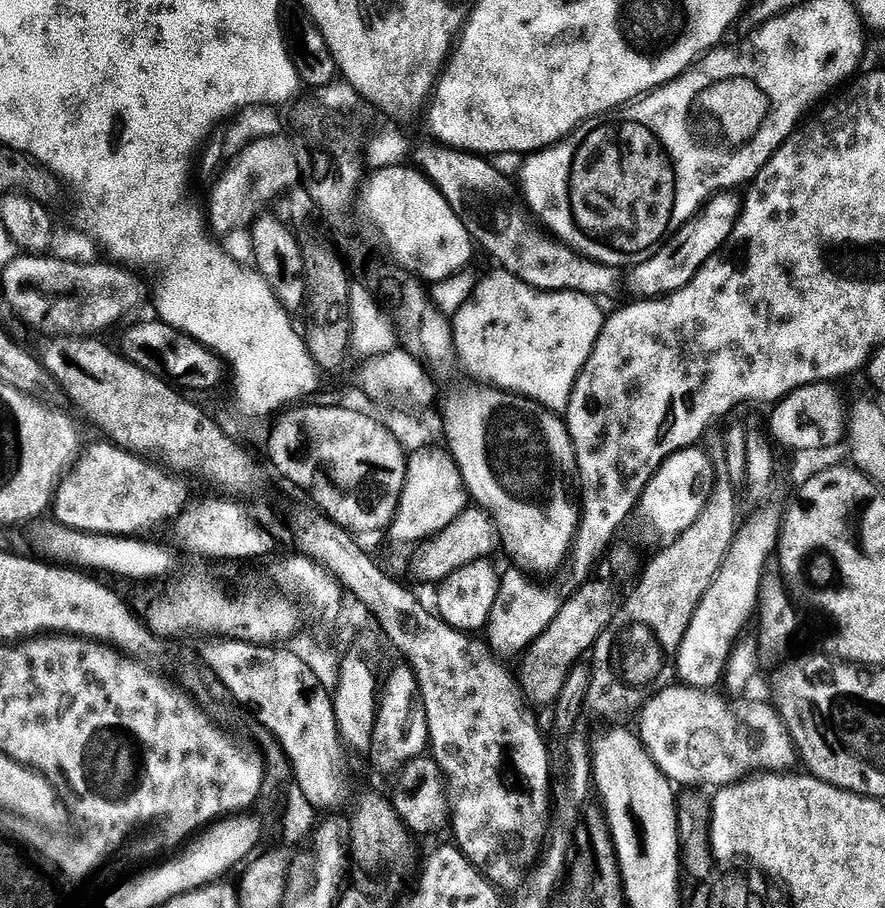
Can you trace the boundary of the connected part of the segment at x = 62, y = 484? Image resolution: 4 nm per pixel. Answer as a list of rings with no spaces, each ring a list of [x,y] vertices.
[[[111,442],[103,443],[92,444],[89,448],[87,445],[75,457],[71,467],[63,473],[59,483],[55,485],[54,513],[56,512],[56,515],[54,515],[54,520],[56,523],[78,532],[118,536],[138,534],[142,528],[150,528],[168,517],[171,519],[180,514],[186,502],[184,502],[184,488],[180,485],[183,483],[179,479],[173,478],[163,467],[149,462],[143,456],[125,452],[124,449],[117,448]]]

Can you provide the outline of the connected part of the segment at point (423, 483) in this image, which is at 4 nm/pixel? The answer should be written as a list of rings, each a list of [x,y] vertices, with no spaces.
[[[437,445],[420,449],[409,455],[400,508],[390,525],[391,535],[396,540],[404,536],[404,544],[414,544],[414,536],[422,542],[456,521],[464,514],[469,502],[457,464],[447,449]]]

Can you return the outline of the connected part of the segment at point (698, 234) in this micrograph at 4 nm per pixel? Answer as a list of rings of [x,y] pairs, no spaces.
[[[732,190],[717,192],[691,220],[686,221],[677,232],[673,232],[650,259],[635,267],[636,284],[644,295],[660,298],[689,287],[694,274],[712,256],[717,255],[730,238],[742,207],[741,197],[736,195]]]

